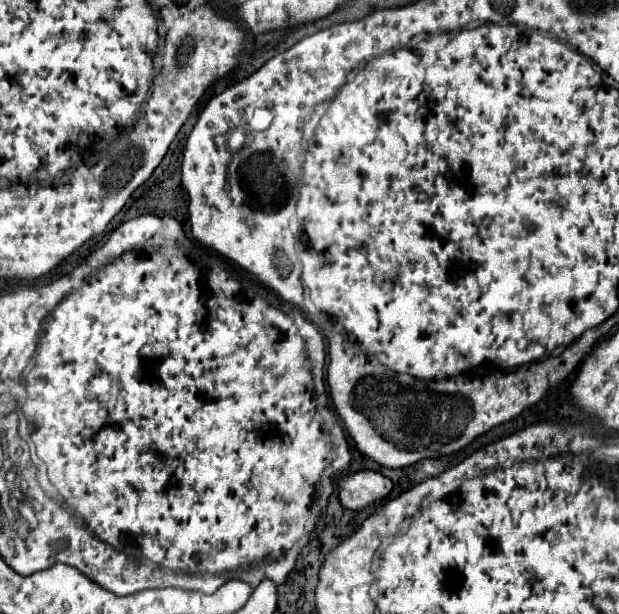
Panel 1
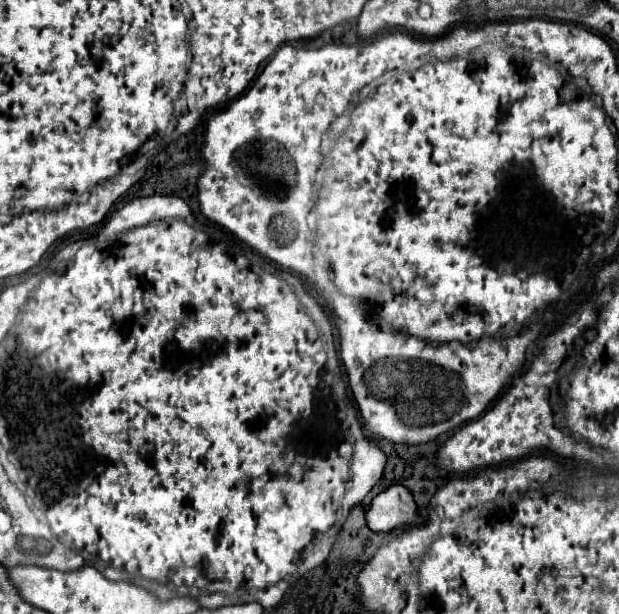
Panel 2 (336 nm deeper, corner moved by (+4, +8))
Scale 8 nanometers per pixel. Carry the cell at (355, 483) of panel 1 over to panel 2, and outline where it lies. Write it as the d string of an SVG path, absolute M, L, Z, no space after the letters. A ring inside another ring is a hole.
M391 485L379 493L367 509L367 525L375 533L391 533L405 527L421 525L413 495L403 485Z

